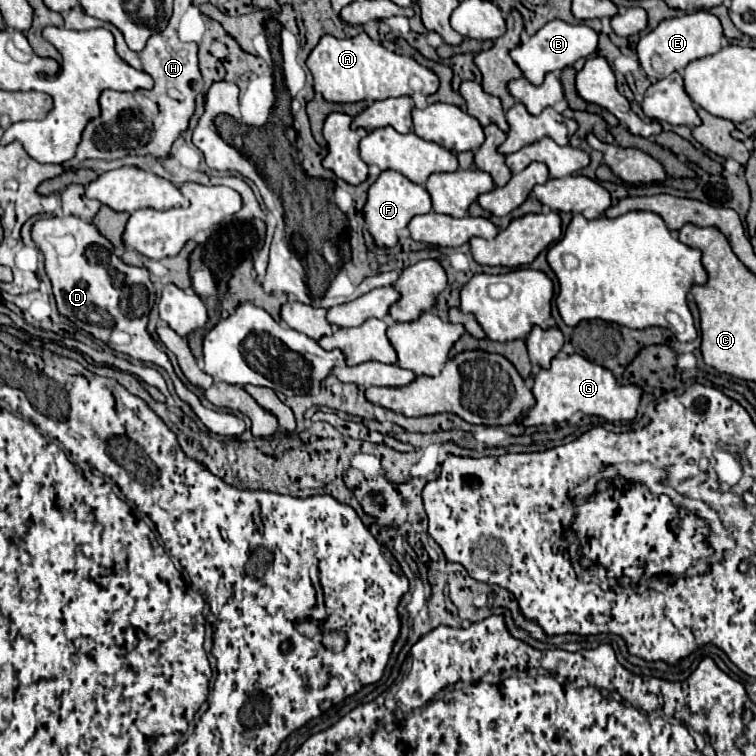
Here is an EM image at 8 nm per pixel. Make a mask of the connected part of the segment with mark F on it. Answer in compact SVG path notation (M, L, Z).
M383 171L379 179L369 187L369 197L365 205L365 223L369 227L369 233L373 235L377 245L393 247L397 243L399 231L409 225L409 221L419 213L429 213L431 207L431 195L423 185L417 185L409 181L399 171Z

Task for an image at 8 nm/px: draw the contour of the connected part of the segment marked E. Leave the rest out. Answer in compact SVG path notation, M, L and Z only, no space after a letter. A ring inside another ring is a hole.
M695 11L691 15L661 21L657 25L657 29L653 29L651 33L647 33L639 39L637 55L639 55L639 63L641 63L641 67L649 79L663 79L665 75L669 75L673 71L683 71L695 59L715 55L721 49L721 39L723 39L721 21L709 11ZM653 55L659 55L663 59L663 73L657 73L651 67Z

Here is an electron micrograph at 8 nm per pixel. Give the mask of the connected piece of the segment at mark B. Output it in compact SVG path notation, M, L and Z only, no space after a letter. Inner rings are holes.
M553 19L547 25L543 25L533 37L529 37L519 47L515 47L511 51L511 59L517 63L517 67L533 85L541 85L549 71L571 67L577 59L591 55L595 49L597 49L597 33L591 27L569 25L561 19Z

